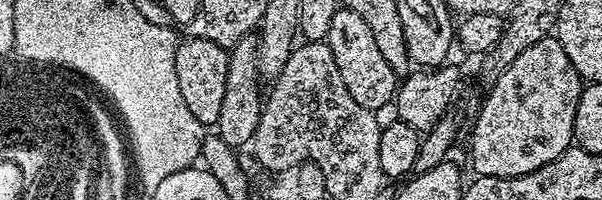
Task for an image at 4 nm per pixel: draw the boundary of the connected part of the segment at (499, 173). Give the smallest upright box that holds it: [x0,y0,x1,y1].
[471,35,584,177]

